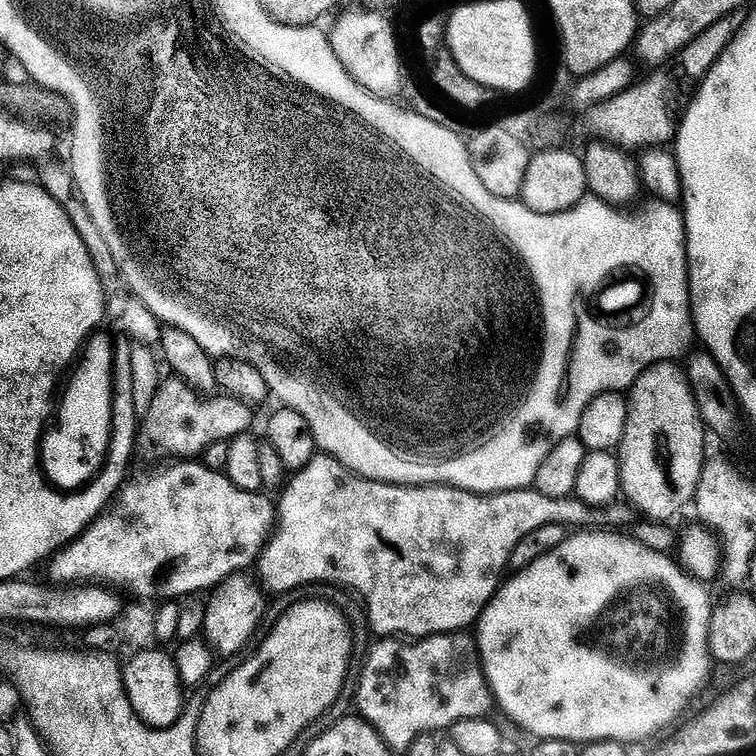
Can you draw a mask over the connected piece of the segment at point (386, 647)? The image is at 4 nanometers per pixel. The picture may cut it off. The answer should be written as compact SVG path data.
M467 631L449 632L447 636L425 636L423 638L413 639L411 642L405 642L400 638L384 638L379 641L380 645L369 654L368 661L362 666L361 684L357 690L355 707L358 709L358 712L360 708L359 715L367 720L368 723L384 737L384 743L395 753L407 753L412 743L415 742L419 736L428 733L439 733L439 728L444 728L444 730L451 729L452 725L459 722L459 720L483 720L489 715L488 711L491 710L492 706L494 707L494 693L491 685L488 684L487 676L484 674L480 658L480 649L477 641L473 639L473 637L471 640L468 635L469 633Z

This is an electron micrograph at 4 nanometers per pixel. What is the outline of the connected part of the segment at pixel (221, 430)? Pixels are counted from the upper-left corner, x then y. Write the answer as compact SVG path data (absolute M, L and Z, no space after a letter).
M180 378L165 379L150 410L142 417L142 440L156 456L166 462L192 462L219 440L231 441L247 433L253 410L244 400L227 394L201 394Z

